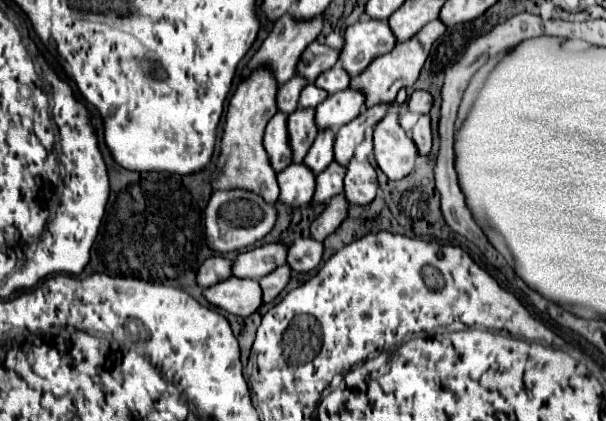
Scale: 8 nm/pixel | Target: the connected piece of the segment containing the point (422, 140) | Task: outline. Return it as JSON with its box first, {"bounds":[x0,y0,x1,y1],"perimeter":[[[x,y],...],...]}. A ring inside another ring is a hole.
{"bounds":[410,114,432,156],"perimeter":[[[424,114],[418,118],[418,122],[412,126],[410,132],[416,148],[418,148],[418,156],[426,156],[432,148],[432,130],[430,130],[430,118]]]}

